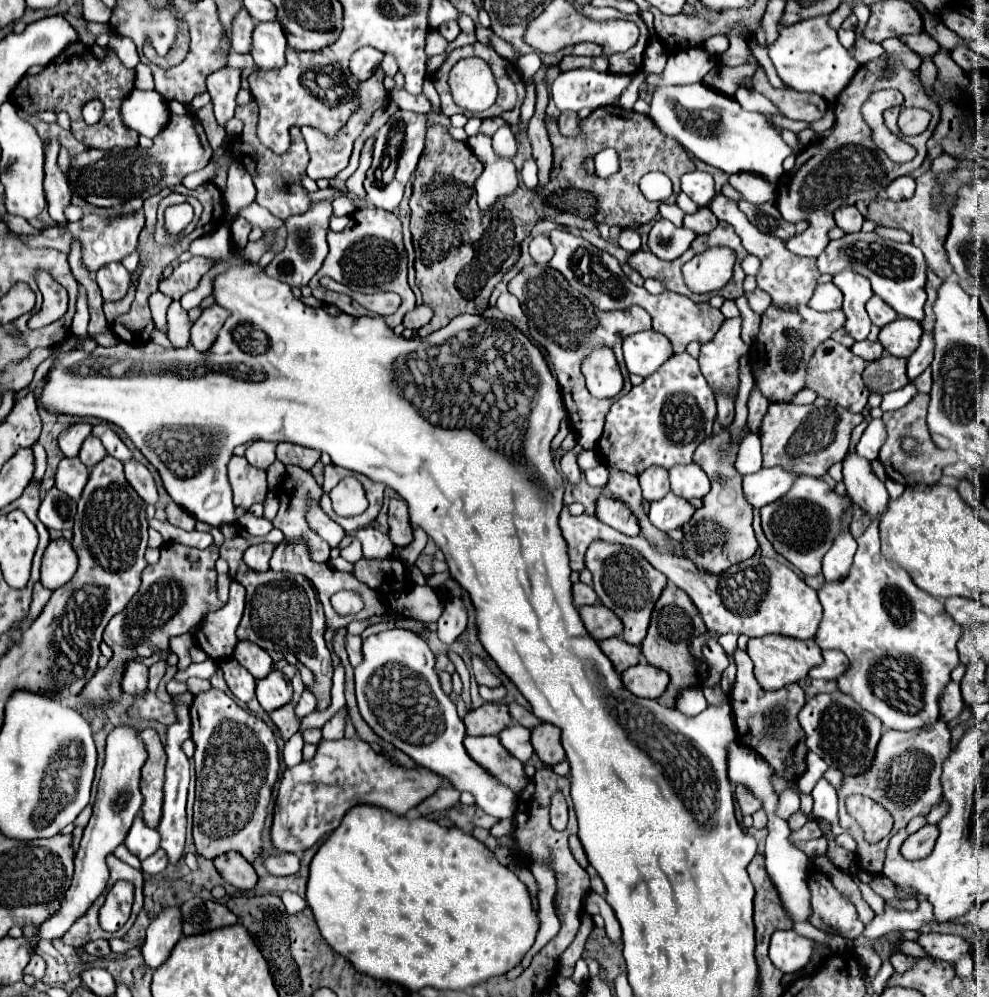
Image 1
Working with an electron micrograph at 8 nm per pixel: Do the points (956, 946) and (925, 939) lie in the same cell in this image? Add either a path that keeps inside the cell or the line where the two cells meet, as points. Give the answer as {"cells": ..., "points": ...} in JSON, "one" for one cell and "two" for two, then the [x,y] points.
{"cells":"one","points":[[957,943]]}

